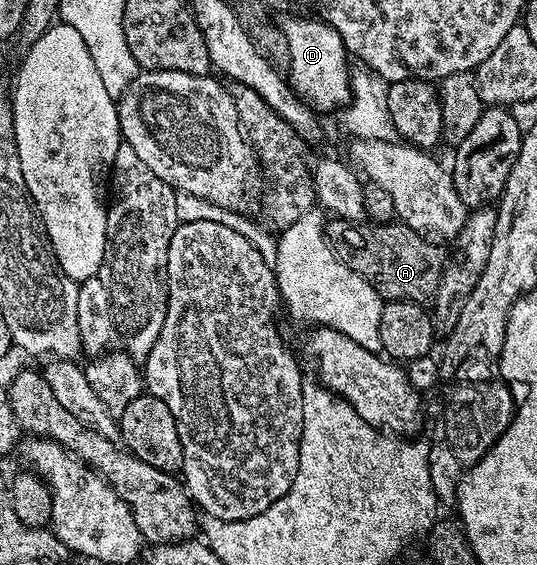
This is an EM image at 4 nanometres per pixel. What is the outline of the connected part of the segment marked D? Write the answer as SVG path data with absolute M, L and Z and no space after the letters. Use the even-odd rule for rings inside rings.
M288 17L278 25L279 32L284 34L288 44L286 73L290 78L291 88L305 105L316 111L343 110L353 99L350 64L348 65L350 54L344 48L344 41L338 31L334 31L334 27L319 19L311 20L307 21L304 17Z

